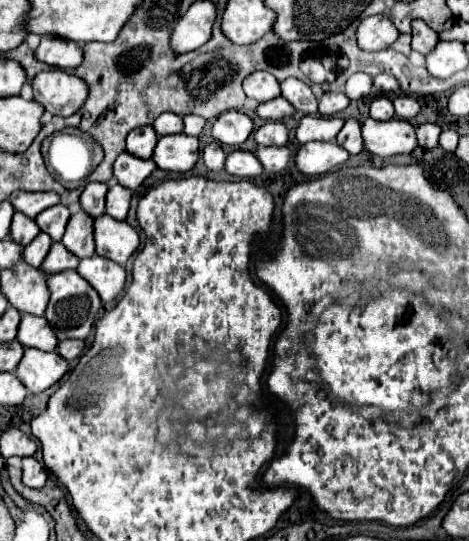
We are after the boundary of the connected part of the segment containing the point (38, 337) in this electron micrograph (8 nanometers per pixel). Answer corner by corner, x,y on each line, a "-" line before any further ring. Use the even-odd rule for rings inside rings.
22,315
16,339
24,347
34,347
40,351
54,351
58,345
56,335
48,327
48,321
44,317
34,317
34,315

